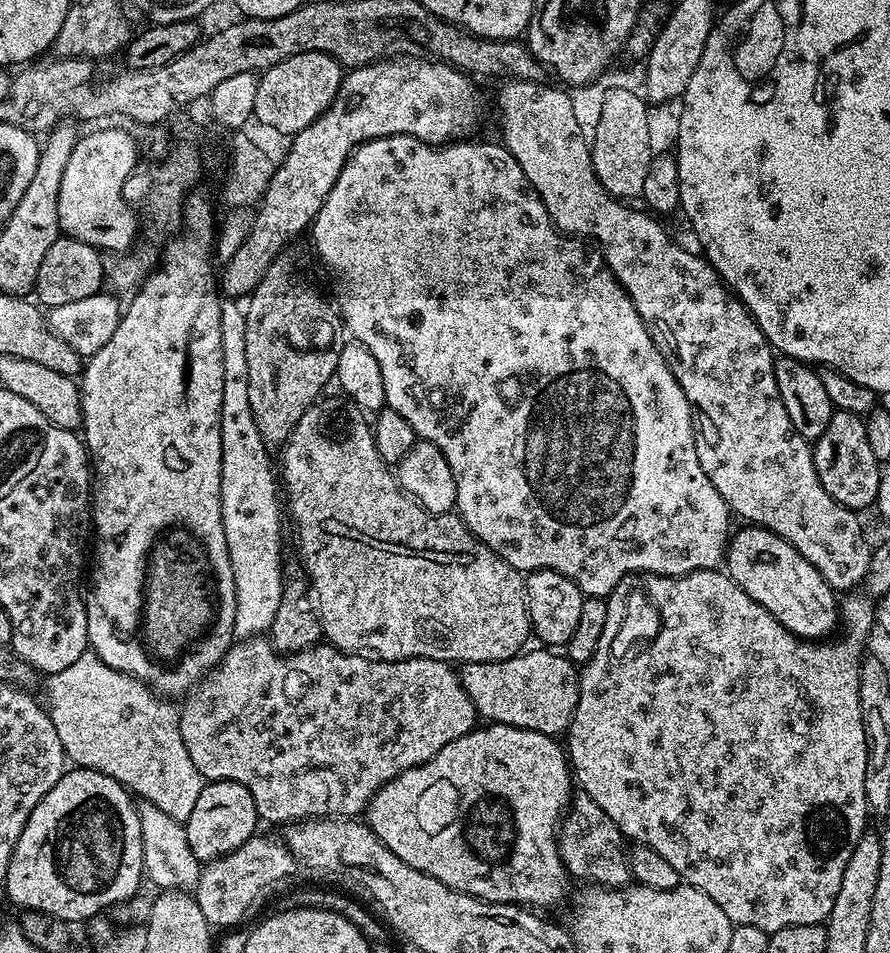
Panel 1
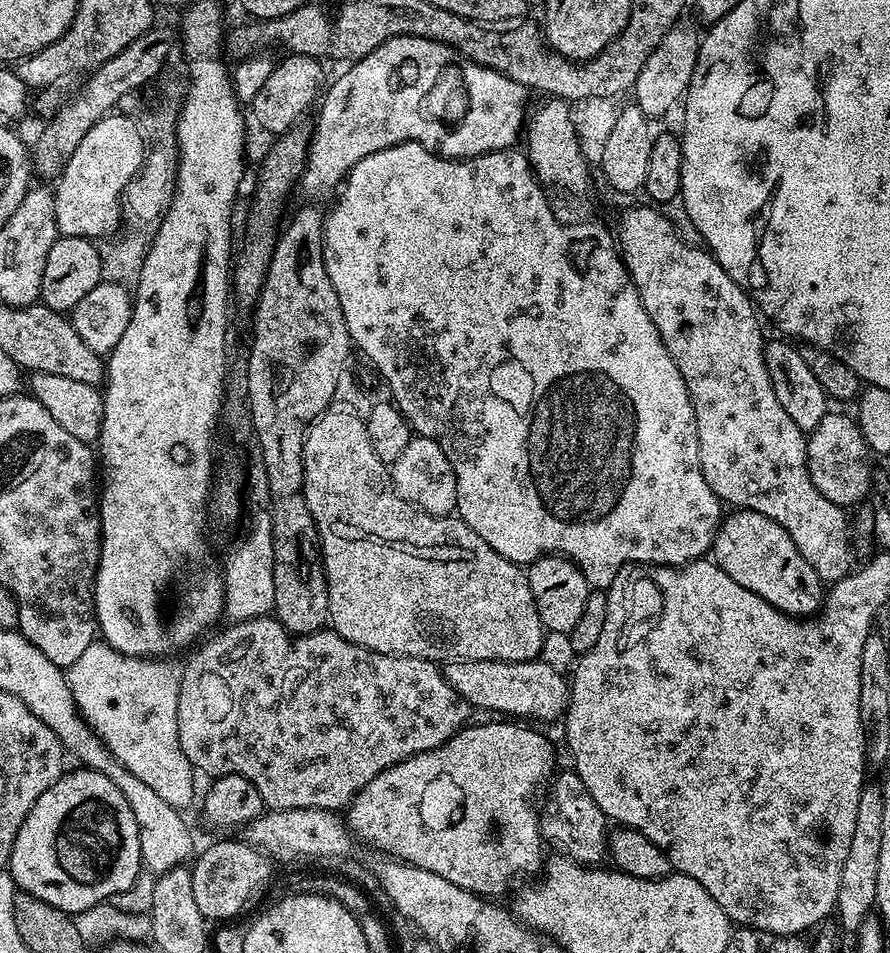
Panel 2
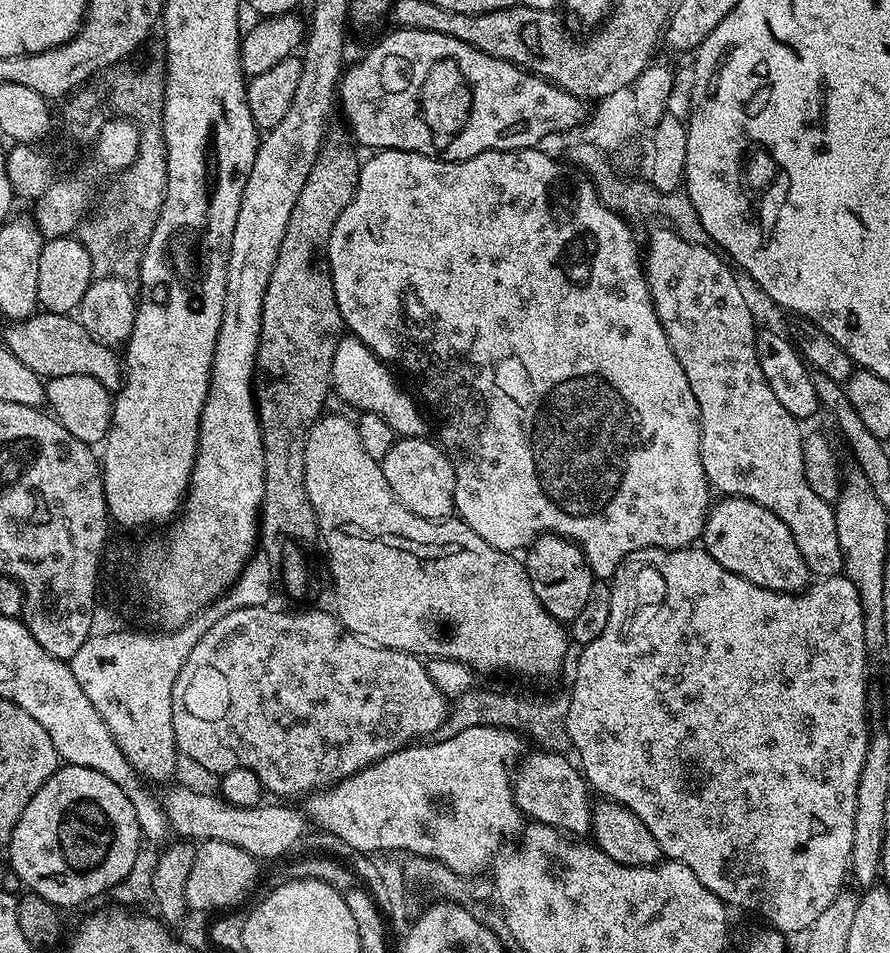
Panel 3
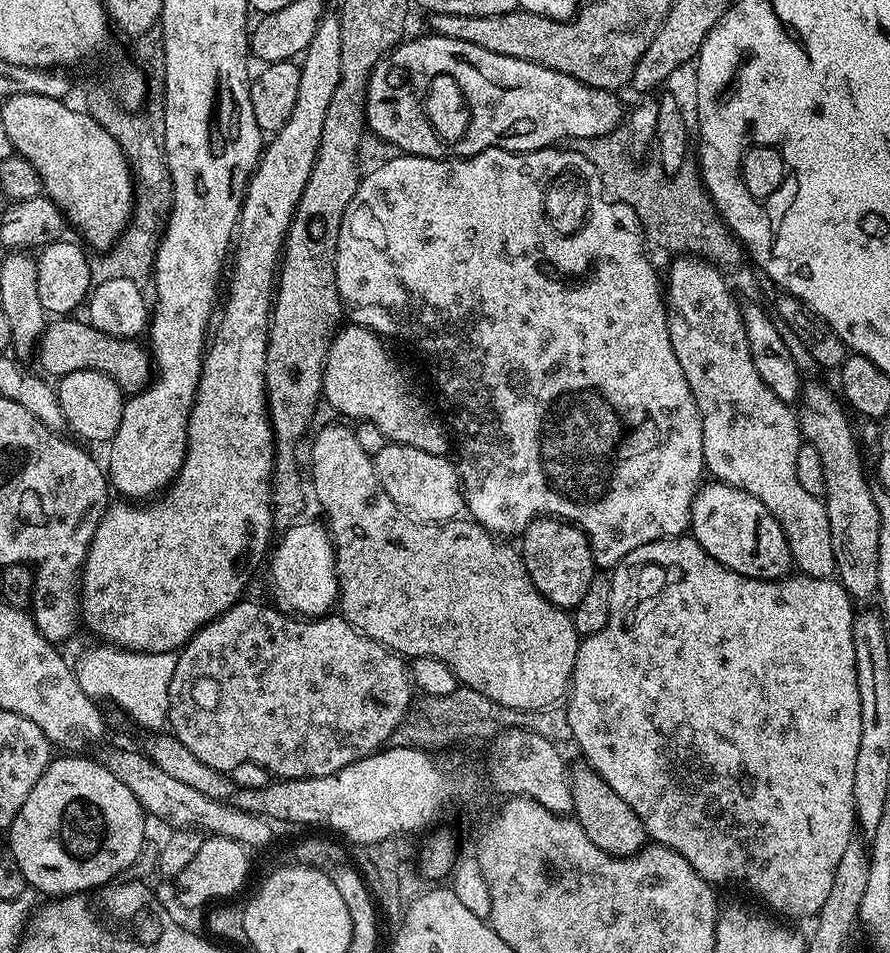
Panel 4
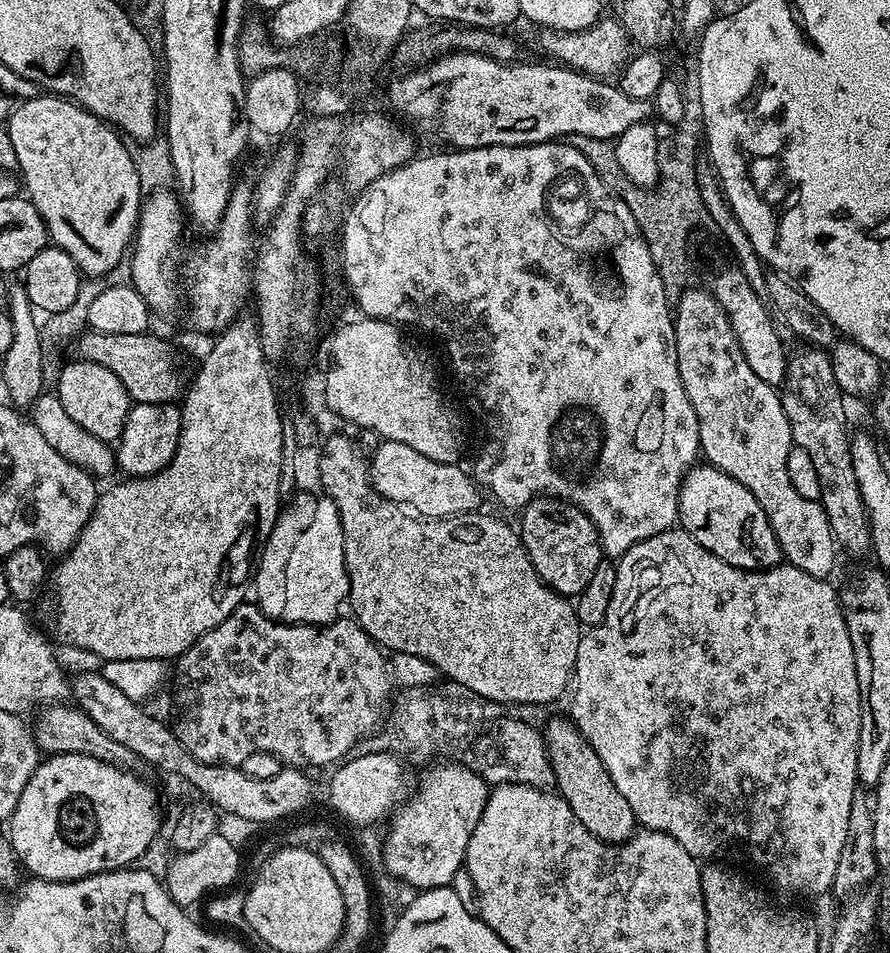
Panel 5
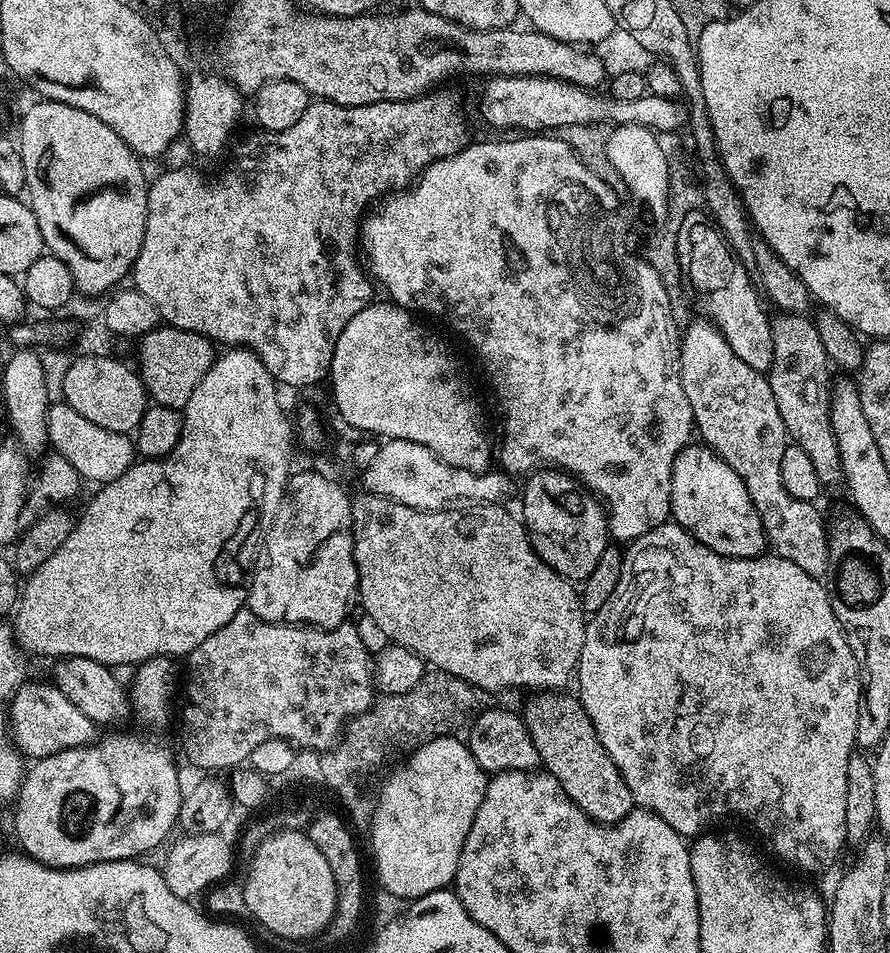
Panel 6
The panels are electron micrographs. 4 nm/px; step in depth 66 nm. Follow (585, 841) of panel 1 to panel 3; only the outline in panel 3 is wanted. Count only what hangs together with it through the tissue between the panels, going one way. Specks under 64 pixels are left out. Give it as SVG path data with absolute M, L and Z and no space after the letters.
M547 750L537 751L530 753L529 756L527 753L519 761L518 771L514 776L516 804L521 813L529 821L556 828L569 837L587 837L592 830L594 800L583 772L567 755Z

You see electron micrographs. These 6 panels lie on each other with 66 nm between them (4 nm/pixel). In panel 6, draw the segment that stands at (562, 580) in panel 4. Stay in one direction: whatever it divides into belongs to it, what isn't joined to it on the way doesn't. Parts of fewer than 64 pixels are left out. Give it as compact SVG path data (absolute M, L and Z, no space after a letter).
M551 466L537 470L523 481L524 516L522 523L532 549L560 576L573 582L583 582L598 566L602 550L610 547L608 513L591 492L578 486L567 472Z

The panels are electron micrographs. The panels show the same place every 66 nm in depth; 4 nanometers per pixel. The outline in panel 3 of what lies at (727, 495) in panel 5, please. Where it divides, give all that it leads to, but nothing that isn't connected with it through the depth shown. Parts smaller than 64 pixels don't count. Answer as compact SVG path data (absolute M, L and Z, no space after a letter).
M724 496L708 509L708 517L704 523L702 547L709 552L726 570L775 592L803 592L810 584L810 573L798 546L794 546L794 534L766 506L758 506L758 502L747 500L741 496Z

